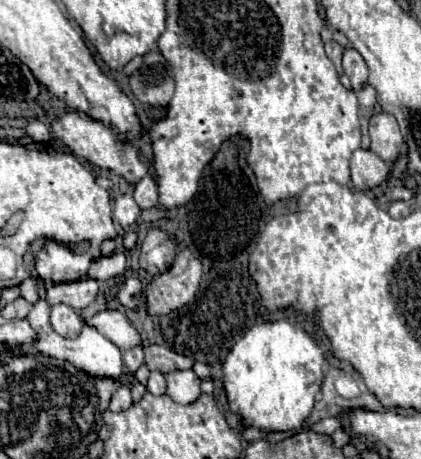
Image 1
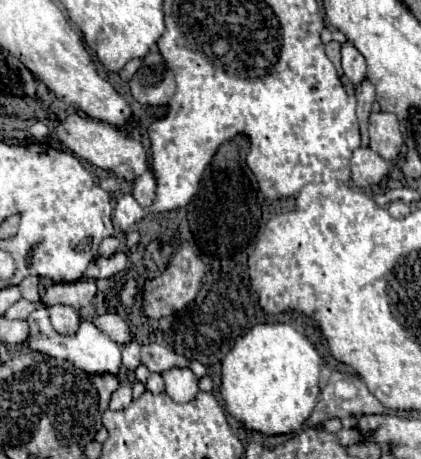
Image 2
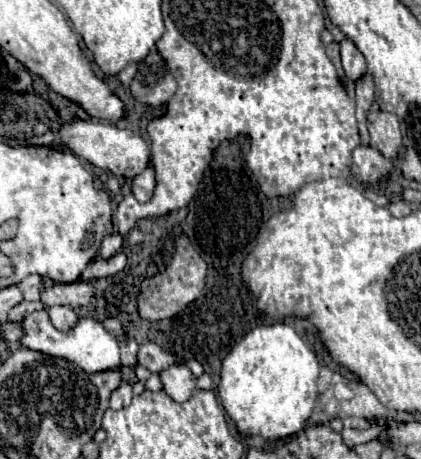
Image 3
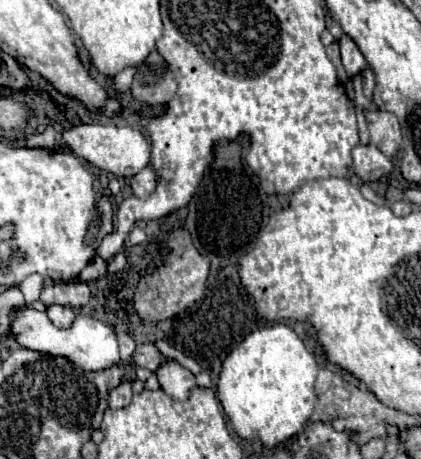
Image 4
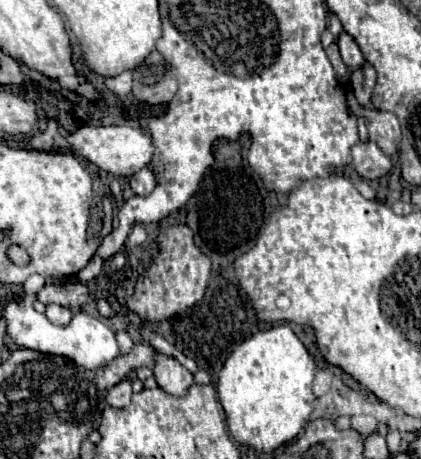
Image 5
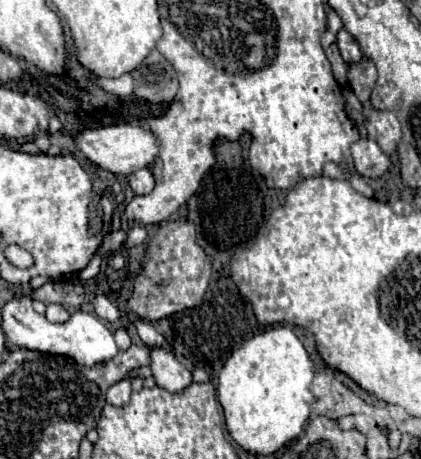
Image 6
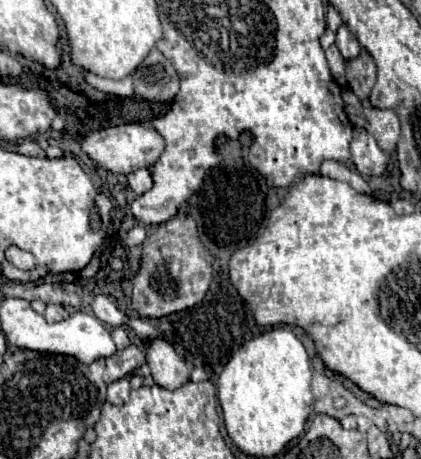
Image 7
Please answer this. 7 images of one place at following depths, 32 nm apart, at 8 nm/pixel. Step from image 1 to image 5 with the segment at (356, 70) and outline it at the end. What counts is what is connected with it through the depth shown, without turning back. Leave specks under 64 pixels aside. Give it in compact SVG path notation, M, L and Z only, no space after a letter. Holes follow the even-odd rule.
M340 32L338 36L338 48L340 48L340 54L342 54L342 60L344 64L348 66L348 70L354 70L358 66L364 64L364 56L356 44L356 40L348 34L348 32Z

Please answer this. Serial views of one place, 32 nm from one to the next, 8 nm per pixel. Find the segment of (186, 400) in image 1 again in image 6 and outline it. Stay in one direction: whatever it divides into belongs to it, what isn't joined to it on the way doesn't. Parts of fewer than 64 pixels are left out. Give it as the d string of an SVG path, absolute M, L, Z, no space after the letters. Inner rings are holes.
M166 346L150 348L150 368L156 384L168 392L180 392L192 382L190 370Z

